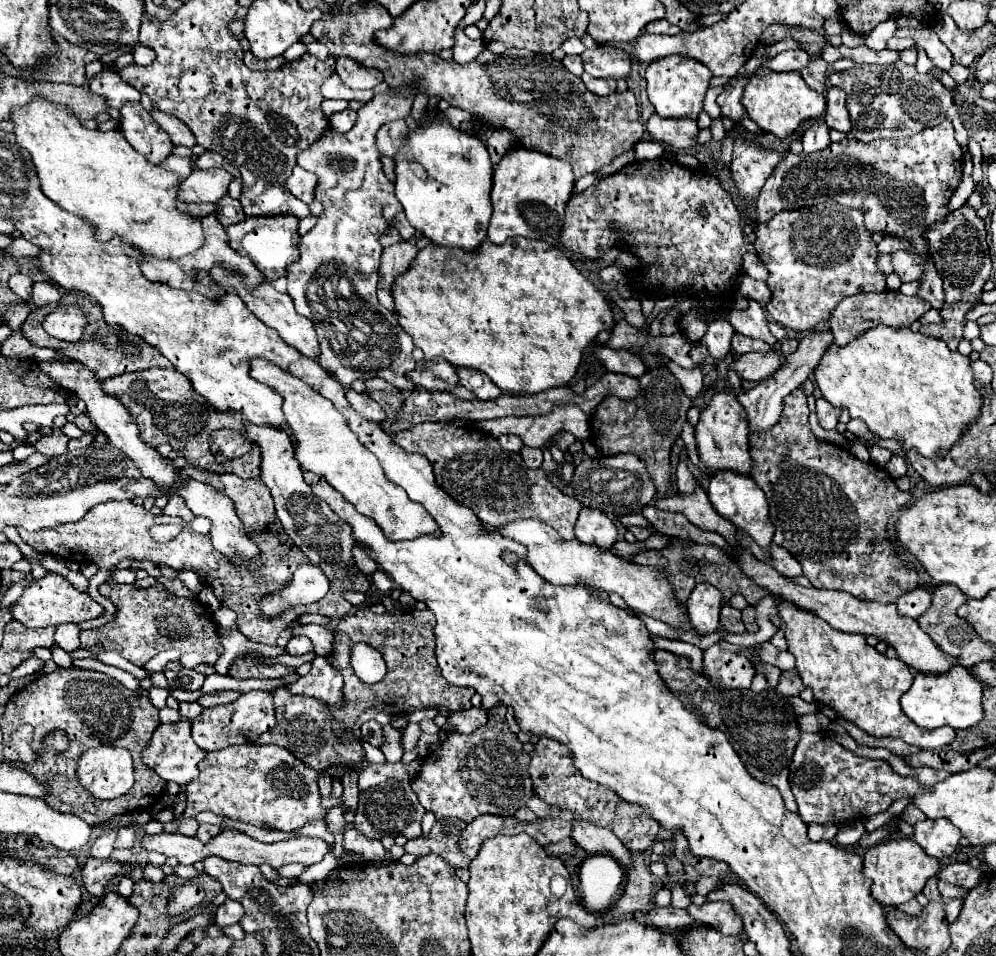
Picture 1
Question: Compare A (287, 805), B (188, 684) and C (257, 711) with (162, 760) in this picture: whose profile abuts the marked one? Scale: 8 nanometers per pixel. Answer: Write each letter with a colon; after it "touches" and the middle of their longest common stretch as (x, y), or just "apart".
A: touches (189, 782)
B: apart
C: touches (194, 740)

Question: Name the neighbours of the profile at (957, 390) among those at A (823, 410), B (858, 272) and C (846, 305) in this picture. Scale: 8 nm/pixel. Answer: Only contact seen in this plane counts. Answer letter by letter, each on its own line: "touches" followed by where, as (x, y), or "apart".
A: touches (830, 403)
B: apart
C: touches (867, 330)

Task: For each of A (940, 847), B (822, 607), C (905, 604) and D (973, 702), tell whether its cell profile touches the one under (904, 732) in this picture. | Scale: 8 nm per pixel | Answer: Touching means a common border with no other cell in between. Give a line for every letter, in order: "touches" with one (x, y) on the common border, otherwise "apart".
A: apart
B: touches (821, 617)
C: apart
D: touches (905, 713)

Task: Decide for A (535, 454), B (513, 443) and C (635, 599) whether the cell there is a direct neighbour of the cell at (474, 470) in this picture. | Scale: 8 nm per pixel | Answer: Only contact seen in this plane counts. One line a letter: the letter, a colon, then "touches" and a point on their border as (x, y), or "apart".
A: touches (525, 463)
B: touches (506, 448)
C: touches (539, 520)

